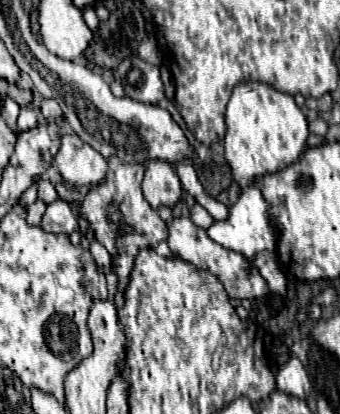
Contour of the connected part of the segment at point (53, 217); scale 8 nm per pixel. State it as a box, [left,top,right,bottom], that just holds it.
[40,200,80,234]

